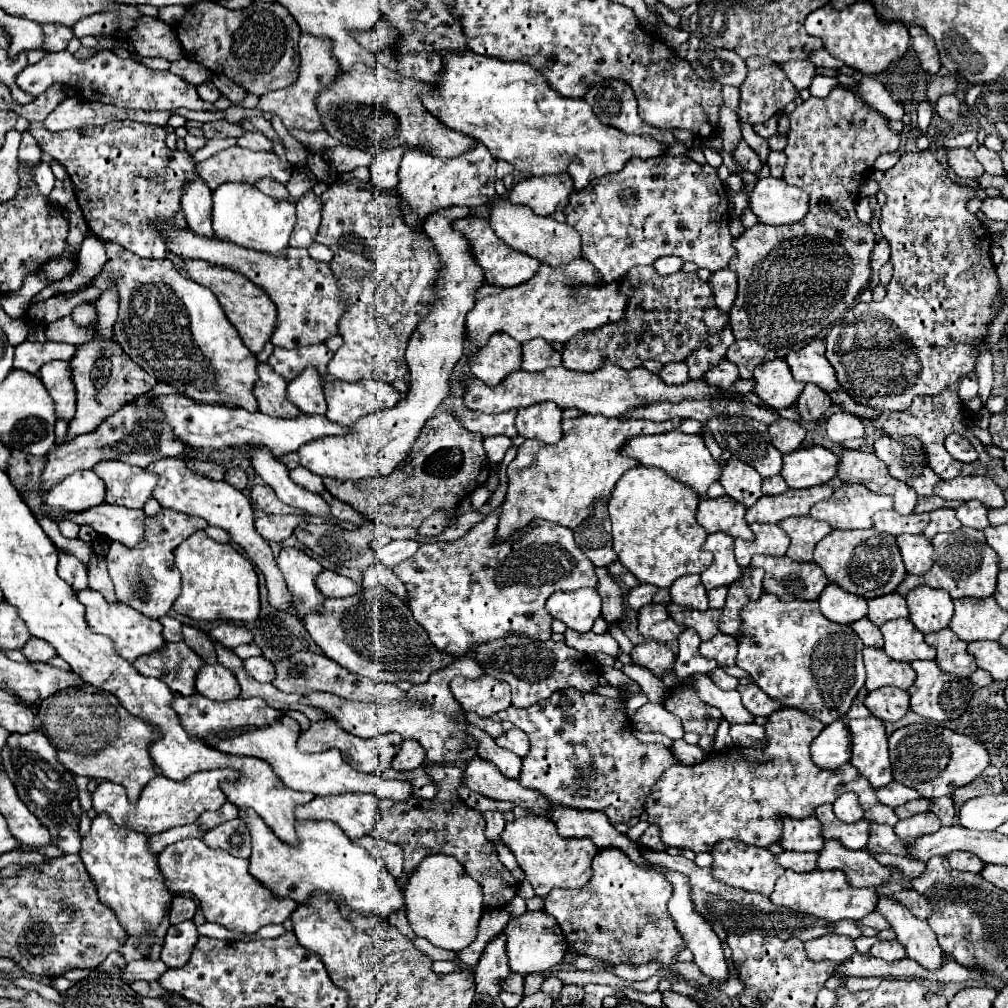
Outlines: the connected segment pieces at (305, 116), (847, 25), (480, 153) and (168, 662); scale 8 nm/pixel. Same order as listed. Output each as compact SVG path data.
M302 34L300 42L298 42L298 54L300 54L300 76L298 76L298 80L288 88L264 94L258 102L258 110L278 114L288 130L306 130L306 132L324 130L322 120L318 118L316 98L322 90L326 90L334 84L334 78L338 78L338 70L340 70L338 62L330 54L330 50L332 50L330 40Z
M854 2L852 6L844 10L822 6L806 18L804 26L810 36L818 36L824 42L826 50L834 58L842 60L846 66L854 70L862 70L864 74L878 74L886 70L890 62L904 56L904 52L908 50L908 42L910 42L908 28L900 22L890 22L890 24L880 22L870 2Z
M476 144L472 150L468 150L464 156L452 158L452 160L440 160L430 154L424 154L422 150L408 148L402 156L400 172L398 172L398 200L402 210L402 220L406 226L412 226L412 230L420 230L422 222L434 212L442 208L450 208L454 204L458 206L482 206L488 204L496 192L496 158L486 150L486 146Z
M184 642L166 644L164 650L134 660L134 668L140 674L160 678L174 696L194 694L194 678L202 664L204 662Z

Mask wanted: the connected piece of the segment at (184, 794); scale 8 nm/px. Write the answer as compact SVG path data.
M224 768L224 770L208 770L208 772L194 772L192 776L188 776L186 780L178 782L178 780L170 780L166 776L156 776L142 792L138 802L128 802L126 798L126 788L118 786L114 782L100 782L96 792L92 794L92 806L94 810L106 812L110 814L110 818L114 822L118 822L118 826L130 826L130 830L138 830L144 834L158 834L164 830L170 830L174 826L184 826L184 824L192 824L198 820L198 816L206 810L218 810L224 802L226 796L220 790L220 782L228 780L228 782L236 782L240 780L240 772L232 770L232 768Z

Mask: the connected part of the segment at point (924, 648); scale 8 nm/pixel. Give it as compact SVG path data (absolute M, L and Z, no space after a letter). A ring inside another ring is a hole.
M908 618L890 620L880 626L884 636L884 652L894 658L912 664L914 660L934 660L936 650L924 642L924 634Z

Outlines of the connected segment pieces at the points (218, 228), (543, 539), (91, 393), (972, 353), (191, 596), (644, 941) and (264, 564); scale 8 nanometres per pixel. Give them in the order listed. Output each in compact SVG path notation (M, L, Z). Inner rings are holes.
M234 182L218 186L218 190L212 192L212 200L212 228L216 238L268 254L282 254L282 250L290 246L288 240L296 222L296 206L292 202L278 202L276 198L262 194L256 186Z
M498 510L484 522L476 524L466 536L454 542L424 544L414 556L394 566L394 574L404 582L408 590L408 606L416 622L428 632L438 650L456 658L464 656L474 646L502 638L508 634L522 634L534 640L548 640L552 634L554 618L546 612L544 602L554 592L574 592L578 588L596 588L594 564L576 546L572 530L566 526L540 522L508 538L502 544L494 544L494 526L498 524Z
M92 302L76 306L72 310L72 318L76 326L86 326L86 330L92 334L92 340L84 342L82 346L76 346L74 360L70 360L72 384L76 388L76 416L70 422L66 440L78 434L92 432L104 418L120 410L126 402L132 402L134 398L148 394L158 382L154 376L144 372L136 362L132 362L132 358L122 350L122 346L118 346L118 342L114 342L114 338L106 338L106 342L98 338L98 332L94 330L94 322L98 316L96 316L96 306Z
M912 152L912 154L904 154L900 156L900 160L884 172L884 178L880 182L880 190L886 194L886 202L882 206L880 212L880 228L882 228L882 236L890 242L890 262L894 266L894 274L890 284L886 286L886 298L880 302L870 302L870 304L862 304L856 302L840 322L836 322L832 326L832 330L826 336L826 358L830 360L830 364L836 370L836 378L840 382L840 386L848 392L848 396L858 402L858 404L866 404L870 408L876 410L906 410L912 402L914 396L936 396L940 394L944 388L958 384L964 376L968 376L974 366L976 366L976 358L978 358L978 342L982 342L984 334L988 332L988 326L992 322L992 318L1002 310L1002 288L998 282L998 274L996 268L992 264L990 258L990 246L992 246L992 238L990 232L984 228L984 224L966 210L966 202L972 198L972 188L970 186L960 186L956 182L952 182L948 178L946 168L934 158L932 152Z
M202 530L194 532L176 548L176 566L182 572L182 592L174 602L174 610L194 620L230 620L254 622L260 614L258 574L248 558L232 548L232 544L218 544Z
M606 848L600 850L594 858L594 878L580 890L550 890L544 898L544 910L552 914L564 930L568 948L580 956L590 956L596 960L606 962L608 966L618 964L646 964L646 962L660 962L660 964L676 964L676 962L692 962L692 954L686 948L682 936L672 924L672 918L666 910L666 904L672 896L670 882L648 868L640 868L622 850Z
M162 458L158 462L152 462L148 468L148 472L154 472L160 476L158 486L154 488L154 498L162 504L162 508L170 508L188 516L198 516L202 520L206 520L210 526L218 526L222 530L226 530L230 534L230 538L244 548L244 552L248 554L248 558L262 570L262 574L266 576L266 586L268 586L268 600L272 606L276 606L278 610L288 610L292 614L296 614L292 610L292 598L286 590L284 578L276 566L276 560L272 556L272 550L268 546L268 542L254 530L254 510L250 500L232 484L228 482L214 482L206 476L194 474L192 470L186 468L184 460L178 458Z

